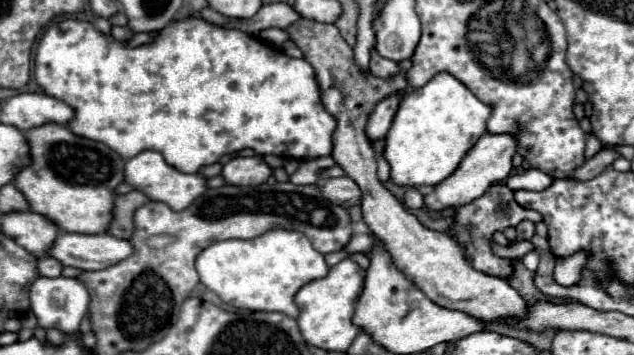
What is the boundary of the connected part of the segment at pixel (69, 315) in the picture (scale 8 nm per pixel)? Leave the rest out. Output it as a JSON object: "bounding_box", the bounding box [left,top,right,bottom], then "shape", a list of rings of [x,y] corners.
{"bounding_box":[29,277,89,333],"shape":[[[37,277],[31,285],[29,299],[31,299],[31,311],[35,313],[39,325],[43,329],[57,327],[61,333],[75,333],[89,307],[89,291],[85,289],[85,285],[77,279],[67,279],[67,277],[55,277],[55,279]]]}

